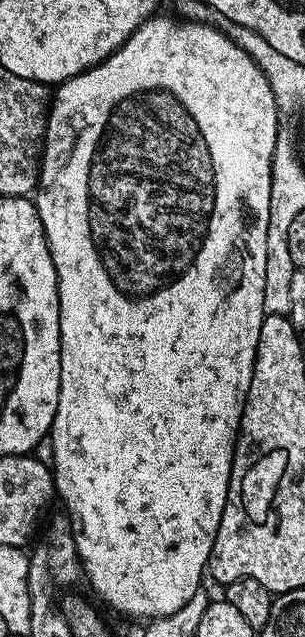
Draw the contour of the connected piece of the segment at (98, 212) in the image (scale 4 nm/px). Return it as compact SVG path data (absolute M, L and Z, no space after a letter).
M152 17L143 23L121 46L105 61L96 67L90 67L77 77L66 79L54 88L51 100L51 110L47 113L47 137L43 140L43 158L39 169L39 185L33 202L39 211L43 228L47 234L47 244L57 269L59 282L59 352L61 353L61 385L57 397L57 413L53 417L53 425L49 438L53 441L53 468L55 494L58 502L67 506L66 514L71 521L73 537L77 545L77 553L82 574L87 574L91 587L112 607L123 615L132 615L142 621L154 621L178 615L183 611L185 601L193 597L201 589L199 583L205 579L207 563L211 560L211 550L217 537L217 529L221 525L221 513L227 504L227 490L231 480L231 466L235 452L235 439L239 436L239 422L243 416L243 406L249 393L249 385L253 377L253 365L257 357L257 341L261 337L263 324L263 290L265 289L265 257L267 256L267 226L269 225L269 193L271 192L271 162L273 149L279 136L281 116L273 91L266 81L265 75L253 61L249 53L238 47L233 41L216 27L199 23L182 22L174 17Z

